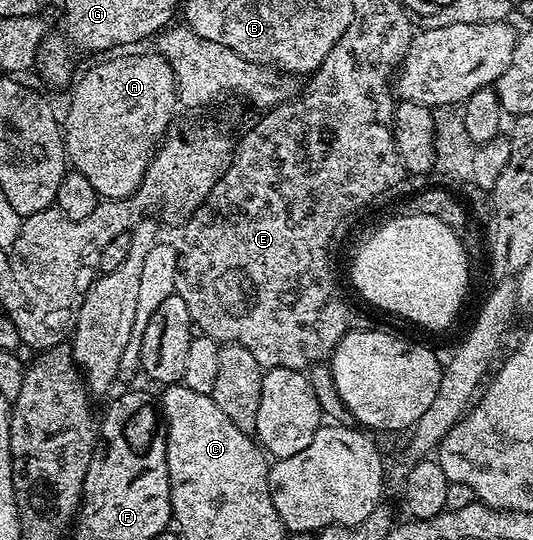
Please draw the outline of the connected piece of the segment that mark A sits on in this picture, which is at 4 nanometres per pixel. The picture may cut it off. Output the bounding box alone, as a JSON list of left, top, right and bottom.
[62,51,178,199]

